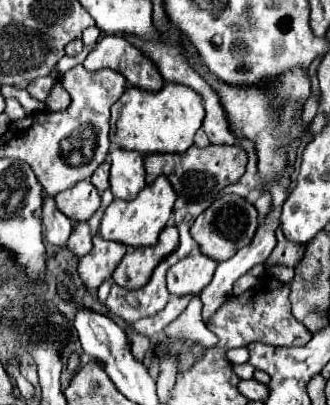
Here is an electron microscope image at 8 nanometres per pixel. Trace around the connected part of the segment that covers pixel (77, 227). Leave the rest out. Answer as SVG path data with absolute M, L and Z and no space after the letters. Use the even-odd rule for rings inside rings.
M74 223L72 235L68 237L66 247L76 255L76 257L84 257L86 253L90 253L92 249L92 233L88 223Z

